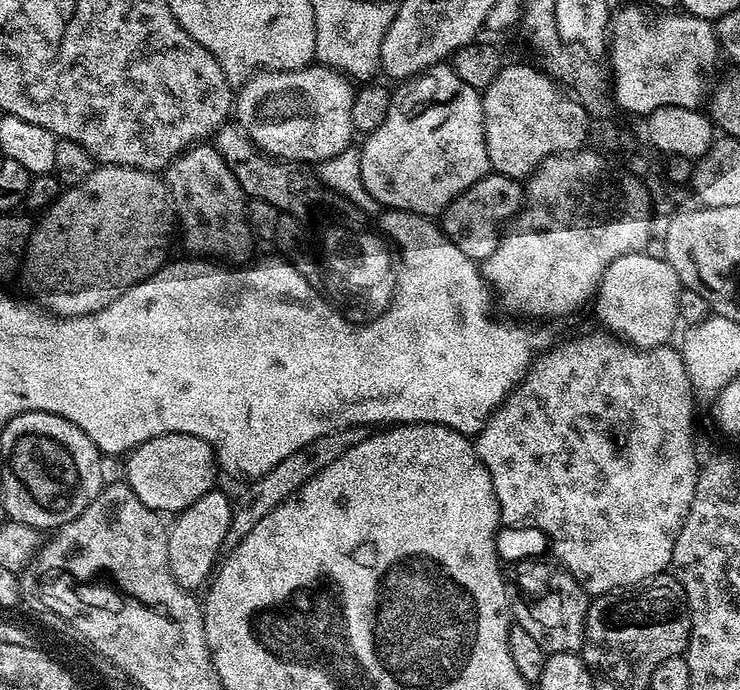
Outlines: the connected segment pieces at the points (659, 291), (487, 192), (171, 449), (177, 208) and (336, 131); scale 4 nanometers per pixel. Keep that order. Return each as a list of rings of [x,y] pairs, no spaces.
[[[641,250],[622,254],[622,258],[614,258],[602,274],[602,282],[596,287],[594,305],[596,304],[596,316],[600,324],[609,333],[615,334],[623,343],[630,344],[634,348],[658,348],[665,343],[664,328],[668,328],[679,317],[679,298],[682,285],[678,274],[674,274],[674,266],[670,266],[663,255],[647,256],[647,251]]]
[[[489,171],[474,186],[470,186],[458,198],[446,205],[438,220],[438,227],[466,258],[482,262],[494,254],[502,235],[502,229],[526,203],[526,188],[521,181]]]
[[[167,432],[158,438],[150,438],[127,453],[128,477],[126,483],[132,493],[157,514],[179,514],[198,498],[213,491],[212,484],[218,477],[216,454],[202,438],[190,434]]]
[[[201,142],[187,148],[180,156],[175,156],[166,169],[168,195],[172,198],[175,219],[178,221],[178,232],[184,235],[184,244],[191,255],[196,258],[211,258],[229,266],[243,266],[253,259],[252,244],[254,237],[248,225],[248,206],[246,189],[243,184],[230,174],[230,166],[218,154],[211,143]]]
[[[319,62],[289,72],[261,70],[239,85],[234,120],[241,133],[270,158],[305,160],[312,166],[334,158],[353,143],[350,106],[355,97],[356,88],[349,77]]]

